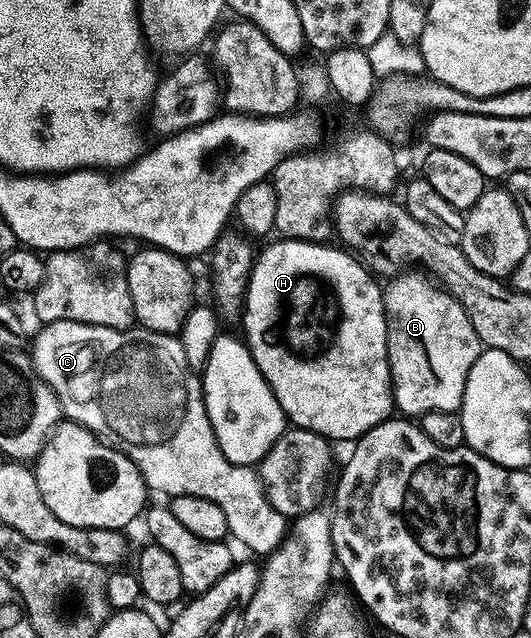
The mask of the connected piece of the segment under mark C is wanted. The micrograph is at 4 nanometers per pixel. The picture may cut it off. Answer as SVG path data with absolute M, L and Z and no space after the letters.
M49 321L42 326L43 329L35 337L35 346L29 349L29 356L35 363L35 370L45 379L45 383L59 398L59 407L62 416L66 420L74 421L76 425L83 425L90 429L104 445L110 445L112 449L119 450L126 455L130 461L139 469L143 476L143 482L147 484L148 490L159 493L167 493L168 498L180 497L181 495L197 495L201 499L213 499L221 511L225 511L227 520L227 532L233 538L236 537L247 549L252 549L255 553L270 555L282 545L284 538L289 533L288 518L282 517L274 507L271 506L267 498L267 492L263 489L263 480L259 478L258 472L250 465L231 465L229 459L221 451L217 439L213 435L213 427L209 423L209 415L205 411L203 402L203 386L201 377L196 370L189 367L189 359L185 359L185 351L181 347L178 336L170 333L154 333L142 327L132 327L129 329L114 329L113 327L97 327L96 325L86 325L76 321Z

